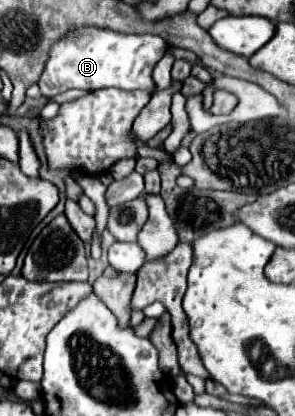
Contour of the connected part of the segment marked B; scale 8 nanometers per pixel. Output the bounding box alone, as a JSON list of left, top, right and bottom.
[39,29,167,99]

